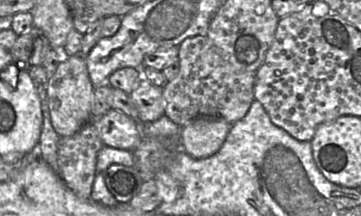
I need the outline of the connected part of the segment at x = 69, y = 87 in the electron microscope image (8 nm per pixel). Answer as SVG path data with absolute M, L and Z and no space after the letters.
M69 56L57 66L47 80L47 101L50 119L54 130L60 137L71 136L91 118L94 103L94 87L89 78L86 58Z

